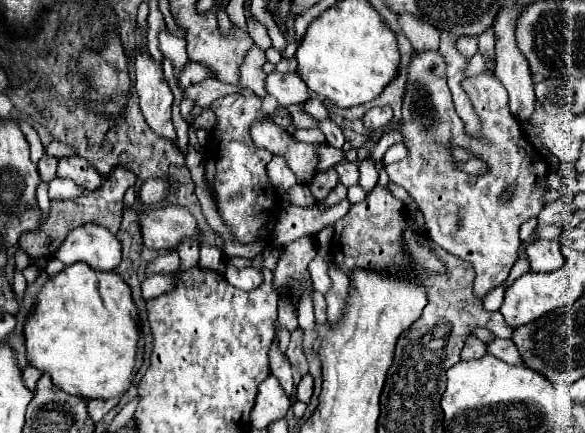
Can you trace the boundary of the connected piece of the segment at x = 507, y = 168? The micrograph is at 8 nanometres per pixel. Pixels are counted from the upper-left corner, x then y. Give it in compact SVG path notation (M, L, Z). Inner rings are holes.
M416 50L412 54L400 124L408 156L388 164L386 174L394 184L406 188L408 194L414 196L424 214L428 236L450 254L472 264L476 272L474 294L482 298L508 278L510 268L518 258L520 224L538 218L546 206L544 196L548 192L550 168L534 166L532 156L538 152L524 132L520 132L520 122L508 108L508 92L494 74L478 74L470 78L466 82L466 92L482 120L484 140L470 138L462 128L462 120L454 110L446 82L444 56L438 50ZM454 146L470 150L478 160L486 162L486 174L470 176L462 172L452 154ZM508 186L514 186L512 200L502 202L500 196Z

